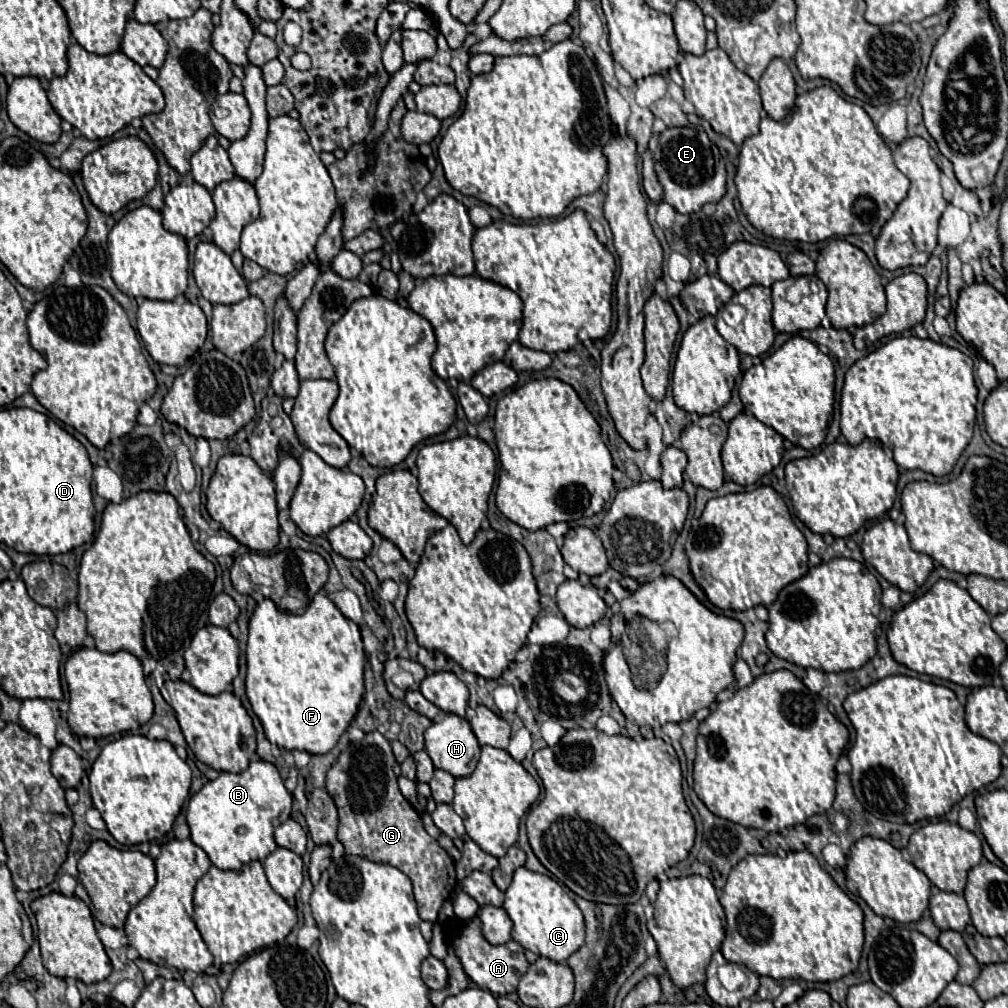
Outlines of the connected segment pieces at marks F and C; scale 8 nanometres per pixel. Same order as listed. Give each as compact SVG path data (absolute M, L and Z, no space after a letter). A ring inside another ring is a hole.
M315 594L307 610L299 614L281 612L273 600L257 604L249 620L245 650L246 694L253 712L259 716L269 742L287 750L305 750L309 754L327 754L349 728L363 698L363 666L367 662L359 626L345 618L327 594Z
M519 866L513 872L509 888L505 890L503 908L513 920L511 938L537 956L547 956L553 962L565 962L585 940L585 920L581 910L551 876Z

